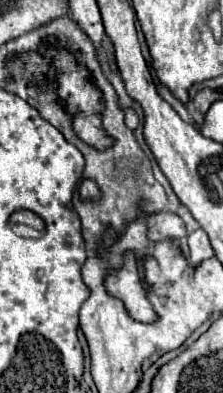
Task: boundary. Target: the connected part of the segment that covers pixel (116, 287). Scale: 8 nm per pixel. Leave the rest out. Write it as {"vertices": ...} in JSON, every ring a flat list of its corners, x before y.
{"vertices":[[126,251,122,257,122,267,104,277,104,287,112,297,124,303,124,309,132,319,140,323,154,323,158,319,140,281,134,251]]}

